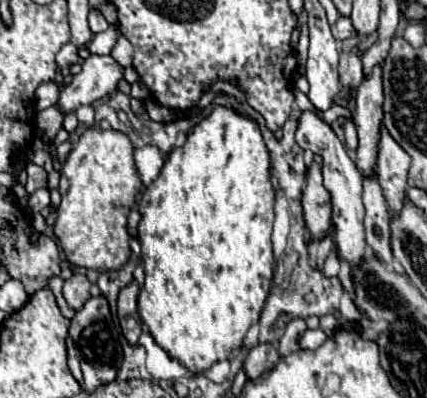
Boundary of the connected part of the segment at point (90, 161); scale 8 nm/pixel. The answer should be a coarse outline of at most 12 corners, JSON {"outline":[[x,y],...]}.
{"outline":[[124,133],[62,163],[54,223],[72,265],[120,269],[142,187]]}

